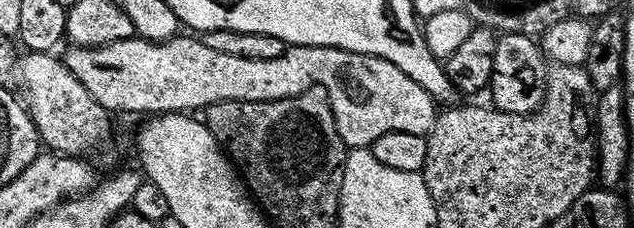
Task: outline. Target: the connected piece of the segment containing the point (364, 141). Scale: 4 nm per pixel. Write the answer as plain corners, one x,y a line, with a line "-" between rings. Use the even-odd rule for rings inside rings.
356,58
353,64
345,66
341,72
336,72
326,83
328,103
336,119
336,134
341,141
345,140
349,149
371,149
378,138
386,138
386,134
418,134
431,137
438,128
438,105
430,93
422,90
414,78
410,78
398,66
389,60
379,58

